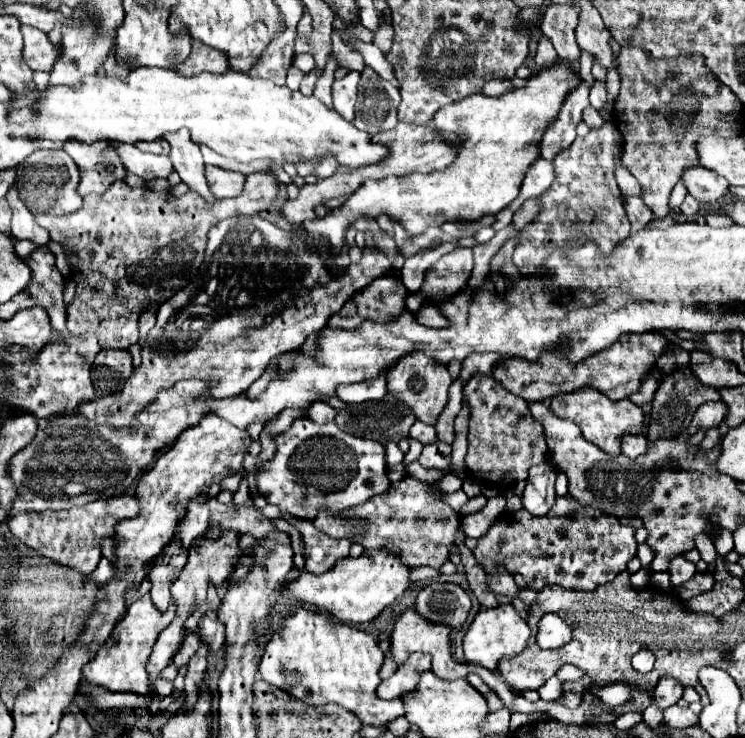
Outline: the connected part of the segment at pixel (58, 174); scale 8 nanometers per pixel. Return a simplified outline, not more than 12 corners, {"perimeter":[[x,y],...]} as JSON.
{"perimeter":[[35,151],[17,169],[31,213],[71,213],[79,169],[65,151]]}

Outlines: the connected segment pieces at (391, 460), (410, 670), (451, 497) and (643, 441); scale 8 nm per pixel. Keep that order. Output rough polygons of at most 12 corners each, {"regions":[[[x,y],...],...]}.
{"regions":[[[385,443],[387,463],[403,463],[405,453],[397,443]],[[409,655],[377,696],[415,691],[421,673],[431,669],[431,655]],[[463,489],[455,493],[443,493],[443,503],[453,511],[461,511],[467,503]],[[643,433],[623,437],[623,455],[637,459],[647,449]]]}

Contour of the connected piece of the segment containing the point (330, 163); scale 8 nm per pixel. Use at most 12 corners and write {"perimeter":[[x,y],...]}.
{"perimeter":[[333,155],[313,169],[317,179],[327,179],[337,169]]}

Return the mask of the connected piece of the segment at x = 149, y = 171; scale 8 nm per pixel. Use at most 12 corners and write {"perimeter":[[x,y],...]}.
{"perimeter":[[115,145],[127,171],[143,181],[173,173],[169,155]]}

